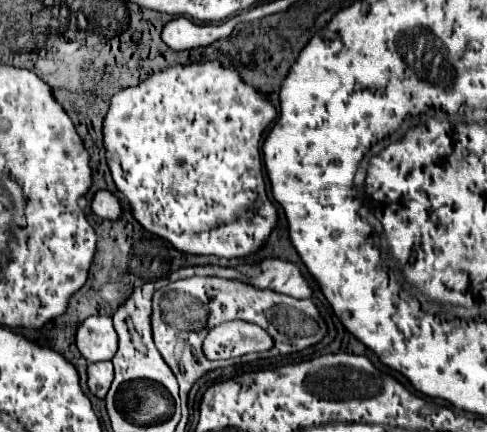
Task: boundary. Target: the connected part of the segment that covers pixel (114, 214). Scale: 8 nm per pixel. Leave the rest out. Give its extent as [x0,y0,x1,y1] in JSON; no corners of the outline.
[92,190,122,220]

